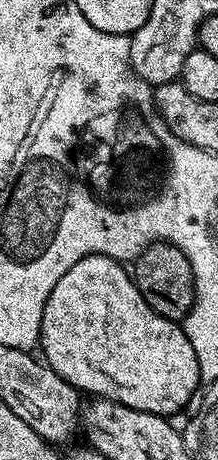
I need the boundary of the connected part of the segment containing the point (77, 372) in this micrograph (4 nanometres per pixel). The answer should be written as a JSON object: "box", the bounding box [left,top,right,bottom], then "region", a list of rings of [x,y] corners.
{"box":[38,256,201,418],"region":[[[86,256],[69,266],[45,302],[38,347],[43,348],[41,356],[48,366],[80,393],[92,392],[90,395],[95,398],[171,418],[191,399],[194,401],[200,391],[201,377],[195,347],[190,335],[184,329],[182,332],[176,321],[157,314],[157,310],[145,302],[132,273],[123,268],[126,267],[120,261],[108,256]]]}

